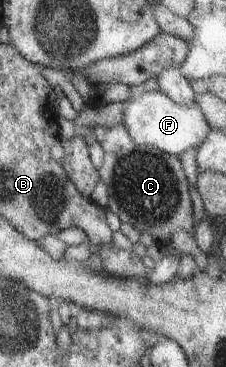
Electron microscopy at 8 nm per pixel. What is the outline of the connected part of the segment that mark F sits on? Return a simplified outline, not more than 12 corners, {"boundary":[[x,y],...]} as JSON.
{"boundary":[[133,87],[121,103],[132,142],[172,156],[210,126],[195,102]]}

